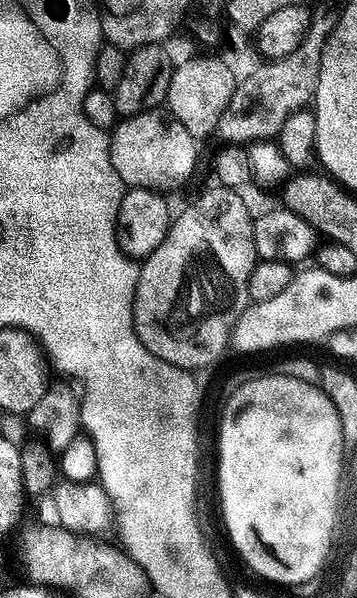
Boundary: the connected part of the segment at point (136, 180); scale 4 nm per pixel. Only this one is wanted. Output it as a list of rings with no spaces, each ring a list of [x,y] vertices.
[[[168,111],[139,113],[123,118],[110,133],[110,159],[114,163],[114,171],[118,171],[125,186],[133,189],[165,191],[164,189],[176,189],[179,185],[186,184],[196,169],[196,147],[198,141]]]

